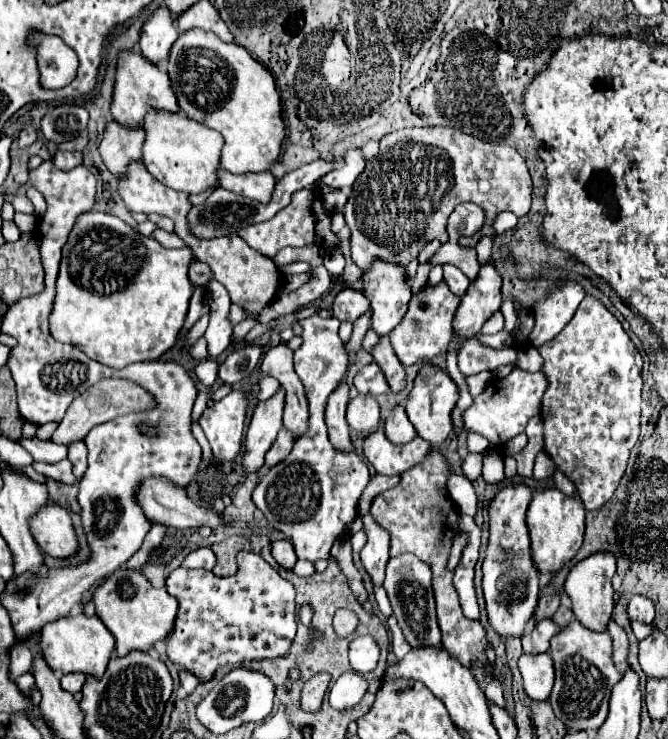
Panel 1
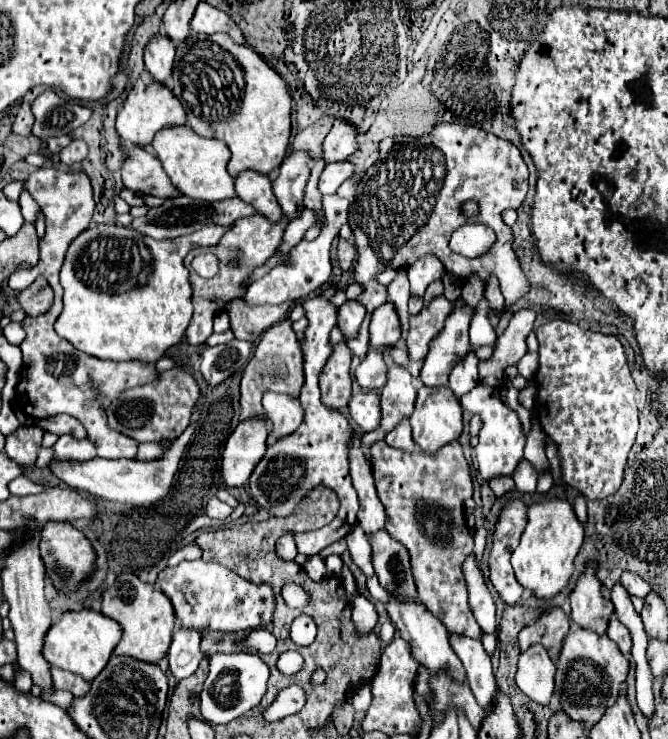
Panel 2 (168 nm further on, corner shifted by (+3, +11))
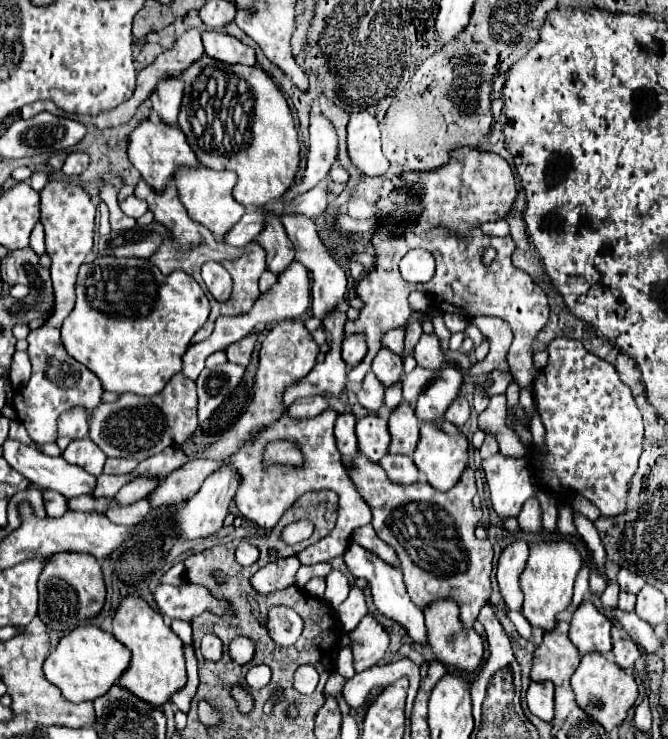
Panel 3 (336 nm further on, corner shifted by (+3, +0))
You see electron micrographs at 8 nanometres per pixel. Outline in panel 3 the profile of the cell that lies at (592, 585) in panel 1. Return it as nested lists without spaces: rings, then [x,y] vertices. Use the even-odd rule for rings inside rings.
[[[585,601],[575,611],[569,639],[579,653],[609,653],[611,651],[611,621],[593,603]]]

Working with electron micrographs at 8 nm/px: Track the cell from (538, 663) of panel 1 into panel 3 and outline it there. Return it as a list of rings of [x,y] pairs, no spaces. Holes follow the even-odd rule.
[[[531,683],[527,689],[527,705],[533,715],[551,723],[553,721],[553,683]]]

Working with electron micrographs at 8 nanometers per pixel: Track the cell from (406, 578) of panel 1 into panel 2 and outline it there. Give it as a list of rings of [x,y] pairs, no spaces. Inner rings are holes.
[[[385,530],[373,536],[373,566],[381,586],[389,592],[395,592],[399,598],[413,604],[423,604],[413,582],[413,570],[409,560],[409,550],[393,540]]]

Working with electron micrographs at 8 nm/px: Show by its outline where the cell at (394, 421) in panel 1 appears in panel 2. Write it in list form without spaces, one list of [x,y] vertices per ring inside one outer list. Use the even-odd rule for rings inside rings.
[[[403,418],[403,420],[393,428],[393,432],[389,432],[389,434],[385,436],[385,442],[387,442],[389,446],[393,446],[393,448],[403,448],[403,450],[411,452],[411,450],[415,448],[415,442],[413,442],[413,438],[411,438],[409,422]]]

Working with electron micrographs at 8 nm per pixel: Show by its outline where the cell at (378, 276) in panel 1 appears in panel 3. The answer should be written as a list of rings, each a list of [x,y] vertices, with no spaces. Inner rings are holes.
[[[381,349],[381,351],[377,353],[377,357],[373,359],[371,371],[377,375],[377,379],[379,379],[385,387],[393,387],[393,385],[399,383],[401,377],[403,377],[403,361],[397,359],[397,355],[393,355],[391,351]]]

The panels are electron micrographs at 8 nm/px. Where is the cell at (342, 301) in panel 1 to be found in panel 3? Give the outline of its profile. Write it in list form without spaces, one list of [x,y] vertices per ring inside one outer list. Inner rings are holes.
[[[349,335],[341,345],[341,357],[347,363],[347,367],[359,365],[363,361],[365,353],[367,353],[367,347],[365,347],[365,339],[361,339],[361,335]]]

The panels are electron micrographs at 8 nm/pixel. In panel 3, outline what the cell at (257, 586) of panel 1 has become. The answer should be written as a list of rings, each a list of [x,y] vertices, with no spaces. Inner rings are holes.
[[[193,583],[183,585],[157,585],[153,591],[159,613],[169,619],[191,621],[201,611],[209,609],[215,615],[227,613],[227,603],[215,599],[205,587],[197,587]]]

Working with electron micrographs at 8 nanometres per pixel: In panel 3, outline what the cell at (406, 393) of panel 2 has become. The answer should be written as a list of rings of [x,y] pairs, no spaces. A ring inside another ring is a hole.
[[[401,403],[389,417],[389,431],[391,431],[391,447],[389,453],[393,455],[411,455],[419,441],[419,423],[413,415],[411,405]]]

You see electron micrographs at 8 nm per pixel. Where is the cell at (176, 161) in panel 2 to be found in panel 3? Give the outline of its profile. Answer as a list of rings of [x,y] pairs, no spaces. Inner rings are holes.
[[[197,167],[197,171],[177,171],[177,179],[173,179],[177,191],[179,191],[179,199],[185,205],[189,217],[207,227],[217,239],[223,239],[231,227],[237,223],[237,219],[243,217],[245,207],[241,207],[241,203],[237,203],[231,195],[235,183],[237,183],[237,175],[229,173],[229,171],[209,171],[207,167]]]

